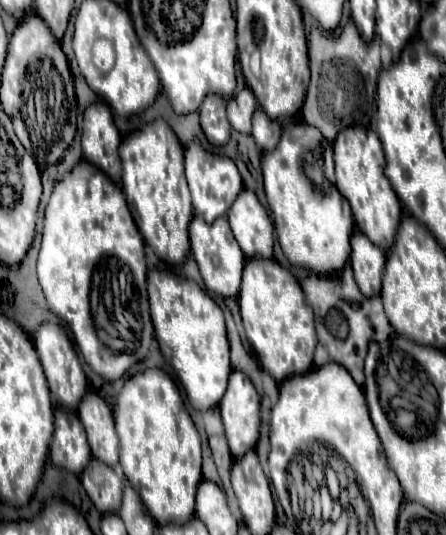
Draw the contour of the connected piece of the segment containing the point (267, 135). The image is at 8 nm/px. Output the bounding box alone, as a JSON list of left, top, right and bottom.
[252,108,280,150]

